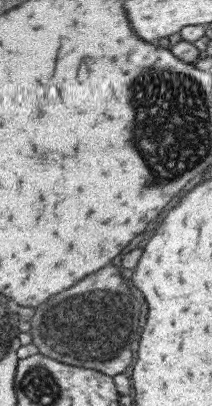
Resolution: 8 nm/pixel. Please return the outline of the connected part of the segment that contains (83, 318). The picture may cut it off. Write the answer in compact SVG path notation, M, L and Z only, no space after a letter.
M105 266L99 272L83 278L77 286L71 286L71 290L65 290L57 294L55 298L47 300L43 306L37 306L29 321L31 343L39 349L42 356L49 357L66 365L95 369L107 376L124 372L129 360L133 358L135 342L139 340L144 318L147 314L147 304L137 292L131 282L121 276L121 270L117 266Z

